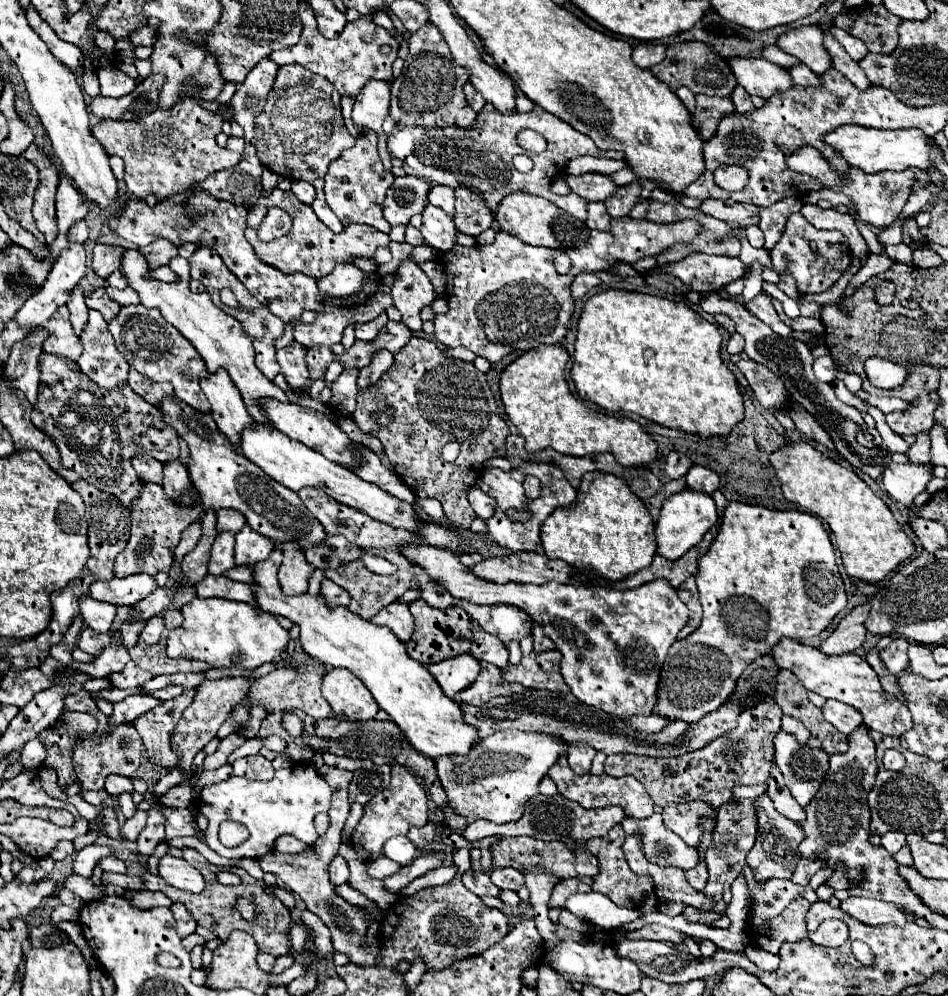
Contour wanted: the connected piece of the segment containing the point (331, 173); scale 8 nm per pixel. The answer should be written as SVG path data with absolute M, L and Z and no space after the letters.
M341 97L341 109L343 109L343 119L349 129L349 133L357 139L355 147L345 151L339 159L331 161L329 171L325 175L325 199L331 211L339 217L339 221L347 227L351 223L365 223L371 225L383 233L389 233L389 223L385 221L381 213L381 205L385 199L385 191L393 183L393 173L387 171L379 159L377 153L377 133L371 129L361 129L359 125L353 123L351 119L351 109L353 109L353 99L351 97Z

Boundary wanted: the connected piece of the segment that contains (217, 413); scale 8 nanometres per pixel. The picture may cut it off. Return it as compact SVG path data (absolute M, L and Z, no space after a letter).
M225 369L209 373L201 379L201 389L211 403L211 415L217 427L227 435L233 445L237 445L241 431L253 425L253 419L245 409L239 389L229 379L229 373Z

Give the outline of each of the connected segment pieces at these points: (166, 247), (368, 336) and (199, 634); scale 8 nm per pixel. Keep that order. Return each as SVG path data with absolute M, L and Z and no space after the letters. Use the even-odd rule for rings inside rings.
M157 239L147 247L139 247L139 251L147 257L151 269L167 265L177 255L177 247L167 239Z
M382 313L370 322L357 323L355 325L355 338L363 341L372 341L377 337L379 331L387 321L388 317L386 313Z
M195 597L189 605L181 607L181 613L183 625L173 629L167 639L167 655L175 659L185 657L207 661L215 667L239 665L243 669L257 669L285 653L289 643L289 631L283 629L273 615L249 603Z

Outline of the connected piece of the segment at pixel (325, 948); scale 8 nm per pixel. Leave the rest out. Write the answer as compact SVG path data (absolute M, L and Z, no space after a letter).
M303 911L301 915L301 923L309 929L311 933L311 941L313 941L313 947L315 947L315 957L317 959L325 959L333 953L333 945L331 945L331 933L327 929L327 925L311 911Z

